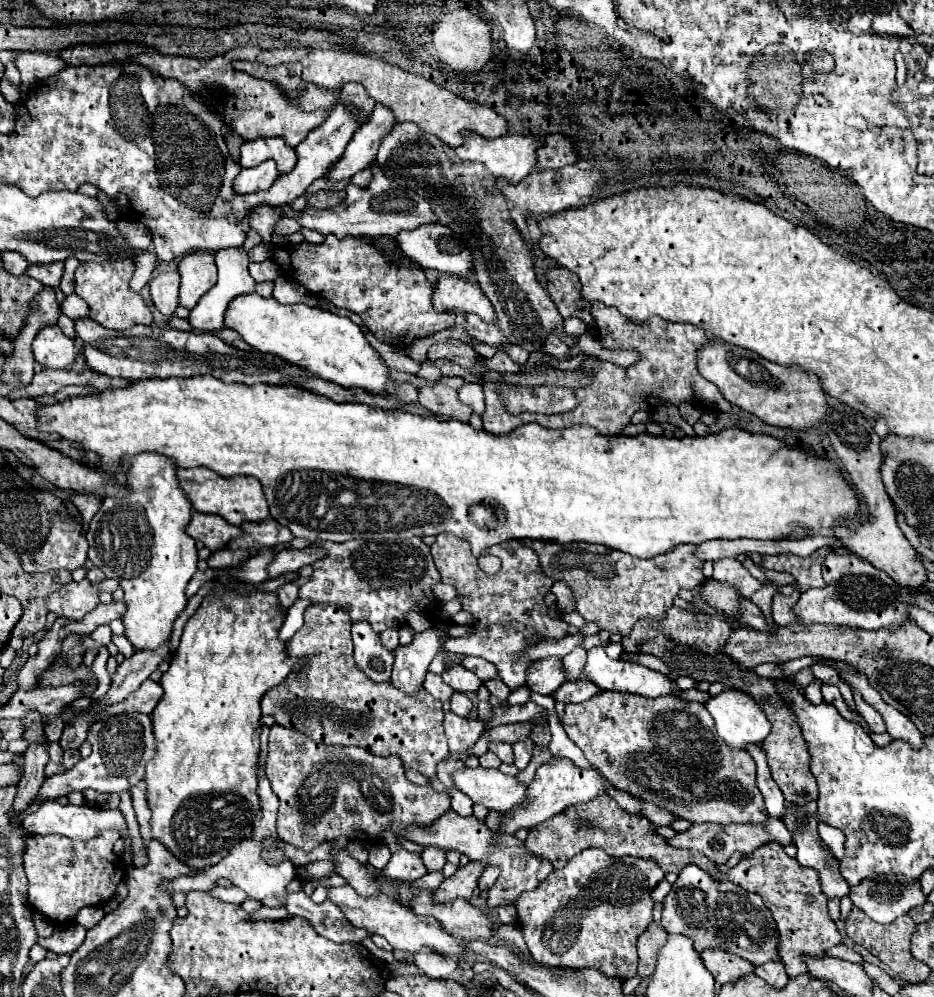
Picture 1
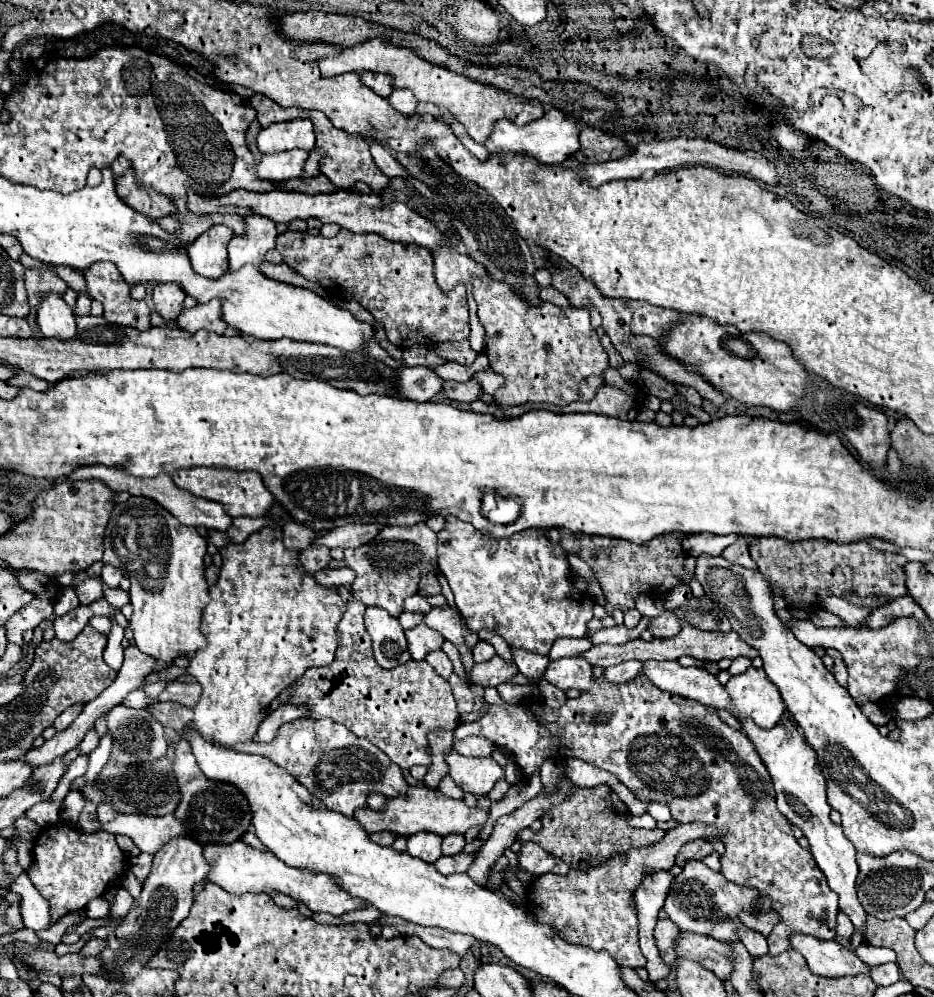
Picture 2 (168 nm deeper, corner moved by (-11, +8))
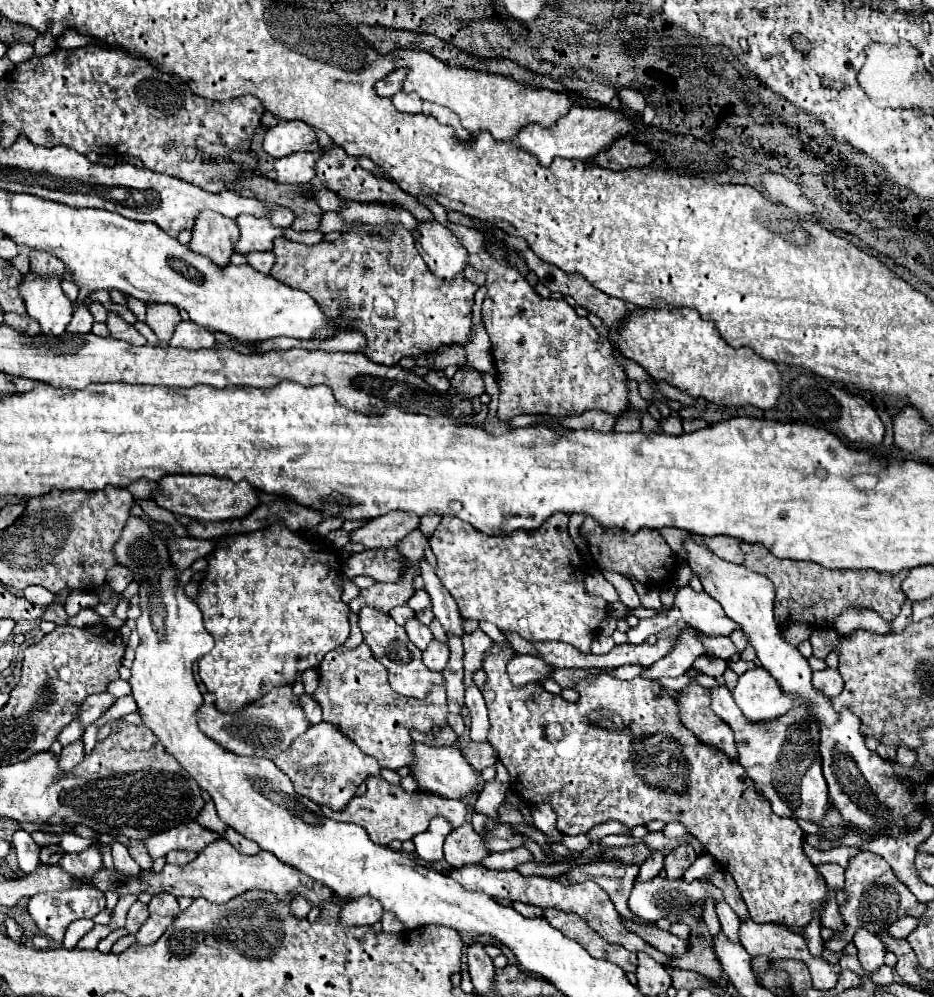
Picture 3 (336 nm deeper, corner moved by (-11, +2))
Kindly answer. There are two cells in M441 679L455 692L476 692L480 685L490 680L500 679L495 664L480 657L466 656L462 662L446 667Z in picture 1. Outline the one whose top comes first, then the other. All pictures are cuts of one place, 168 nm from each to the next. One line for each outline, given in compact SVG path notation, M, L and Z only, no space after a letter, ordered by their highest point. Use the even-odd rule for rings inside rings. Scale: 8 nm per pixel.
M466 656L463 658L462 666L468 671L476 674L477 679L482 680L482 683L487 683L490 680L500 679L498 669L495 664L480 657Z
M456 662L451 667L446 667L441 679L455 692L461 693L476 692L483 684L482 680L477 679L476 674L462 666L462 662Z

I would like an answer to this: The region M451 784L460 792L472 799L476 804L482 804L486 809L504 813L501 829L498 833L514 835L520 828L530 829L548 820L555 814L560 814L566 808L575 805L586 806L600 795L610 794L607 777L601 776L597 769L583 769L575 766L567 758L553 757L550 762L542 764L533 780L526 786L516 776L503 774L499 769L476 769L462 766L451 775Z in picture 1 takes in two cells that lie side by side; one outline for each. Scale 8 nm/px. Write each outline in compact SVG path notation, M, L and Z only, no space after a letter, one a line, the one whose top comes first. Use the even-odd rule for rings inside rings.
M553 757L550 762L542 764L536 770L533 780L528 784L527 803L504 813L498 833L514 835L520 828L533 828L566 808L575 805L586 806L588 801L607 794L610 794L609 781L607 777L601 776L597 769L583 769L567 758Z
M462 766L451 775L451 784L469 796L472 802L500 813L513 811L527 803L528 786L516 776L503 774L499 769Z

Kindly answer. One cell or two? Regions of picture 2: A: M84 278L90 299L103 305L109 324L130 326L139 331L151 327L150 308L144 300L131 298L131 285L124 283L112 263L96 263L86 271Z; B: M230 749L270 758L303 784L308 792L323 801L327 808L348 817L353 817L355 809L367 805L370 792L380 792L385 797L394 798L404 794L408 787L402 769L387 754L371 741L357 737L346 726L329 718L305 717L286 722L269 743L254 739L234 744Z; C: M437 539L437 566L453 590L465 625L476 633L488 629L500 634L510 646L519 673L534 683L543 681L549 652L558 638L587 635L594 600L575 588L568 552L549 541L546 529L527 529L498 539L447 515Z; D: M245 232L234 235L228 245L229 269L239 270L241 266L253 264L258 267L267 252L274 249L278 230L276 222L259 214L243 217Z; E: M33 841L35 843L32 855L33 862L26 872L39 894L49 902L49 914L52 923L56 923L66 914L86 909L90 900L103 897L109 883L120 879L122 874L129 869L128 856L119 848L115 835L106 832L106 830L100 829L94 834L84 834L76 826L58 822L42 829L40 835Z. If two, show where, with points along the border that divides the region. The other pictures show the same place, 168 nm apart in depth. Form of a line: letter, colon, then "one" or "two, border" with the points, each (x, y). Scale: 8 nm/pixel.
A: one
B: one
C: two, border (510, 647), (522, 647), (528, 651), (547, 656)
D: one
E: one

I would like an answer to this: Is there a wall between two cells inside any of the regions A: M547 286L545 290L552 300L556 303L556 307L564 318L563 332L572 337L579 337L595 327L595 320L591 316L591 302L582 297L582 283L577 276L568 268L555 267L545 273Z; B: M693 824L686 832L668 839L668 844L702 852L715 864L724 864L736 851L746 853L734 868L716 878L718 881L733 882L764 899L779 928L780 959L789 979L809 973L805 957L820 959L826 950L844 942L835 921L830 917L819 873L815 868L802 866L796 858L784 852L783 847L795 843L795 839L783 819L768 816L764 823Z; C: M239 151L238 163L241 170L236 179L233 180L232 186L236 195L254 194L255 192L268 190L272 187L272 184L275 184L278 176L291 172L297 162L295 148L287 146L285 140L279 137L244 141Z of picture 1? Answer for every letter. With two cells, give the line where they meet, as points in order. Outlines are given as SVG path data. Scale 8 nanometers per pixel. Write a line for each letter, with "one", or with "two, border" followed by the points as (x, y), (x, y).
A: two, border (564, 319), (576, 315), (591, 328)
B: two, border (782, 847), (777, 842), (769, 842), (746, 855)
C: two, border (241, 168), (258, 165), (266, 159), (271, 159), (275, 163), (280, 175)

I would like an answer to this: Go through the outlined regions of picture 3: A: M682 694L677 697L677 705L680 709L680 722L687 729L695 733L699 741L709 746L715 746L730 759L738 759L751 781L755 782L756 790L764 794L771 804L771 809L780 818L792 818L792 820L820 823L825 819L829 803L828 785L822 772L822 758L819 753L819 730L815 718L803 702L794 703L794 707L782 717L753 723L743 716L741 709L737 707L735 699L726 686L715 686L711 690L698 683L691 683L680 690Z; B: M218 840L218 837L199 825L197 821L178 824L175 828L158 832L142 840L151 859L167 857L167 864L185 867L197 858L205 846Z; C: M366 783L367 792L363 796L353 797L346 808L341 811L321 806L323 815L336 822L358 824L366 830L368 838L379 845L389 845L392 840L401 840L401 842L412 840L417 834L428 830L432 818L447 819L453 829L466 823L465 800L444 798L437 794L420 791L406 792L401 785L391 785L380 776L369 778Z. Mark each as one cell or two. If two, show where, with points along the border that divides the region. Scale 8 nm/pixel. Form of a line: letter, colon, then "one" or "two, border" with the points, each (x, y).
A: two, border (710, 690), (709, 707), (730, 728), (737, 757)
B: two, border (197, 853), (191, 850), (172, 849), (165, 855)
C: one

